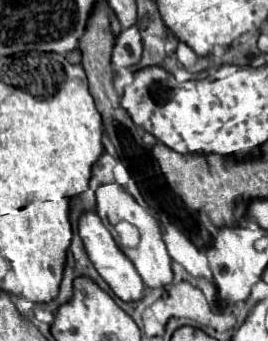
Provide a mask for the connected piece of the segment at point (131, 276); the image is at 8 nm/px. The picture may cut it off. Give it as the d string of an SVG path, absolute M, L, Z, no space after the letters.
M85 213L81 219L79 219L79 235L83 239L83 245L85 245L85 251L91 259L91 263L95 265L97 273L105 279L105 283L111 287L111 291L125 303L135 303L135 301L141 301L145 297L145 285L135 269L135 265L125 257L125 253L117 247L113 235L109 233L109 229L101 223L99 215L97 213Z

